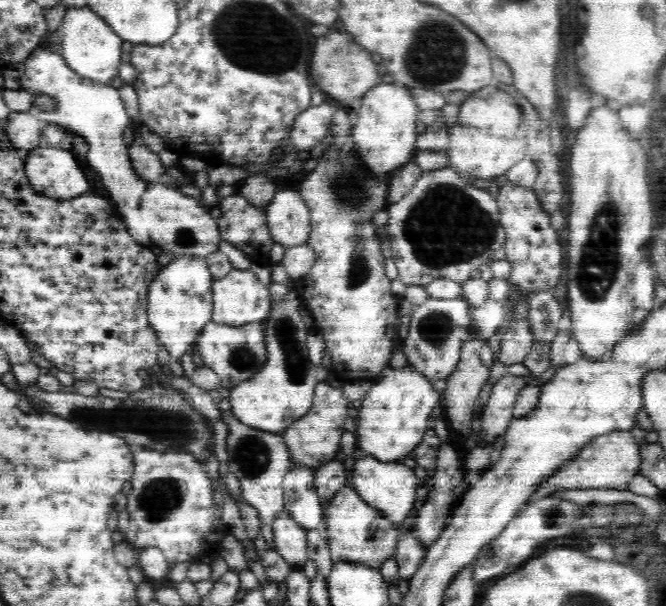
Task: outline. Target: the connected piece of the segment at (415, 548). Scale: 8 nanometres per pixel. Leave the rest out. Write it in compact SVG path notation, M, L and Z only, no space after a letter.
M404 531L400 534L393 557L398 563L399 575L402 579L408 581L416 574L425 558L425 554L426 548L409 531Z

